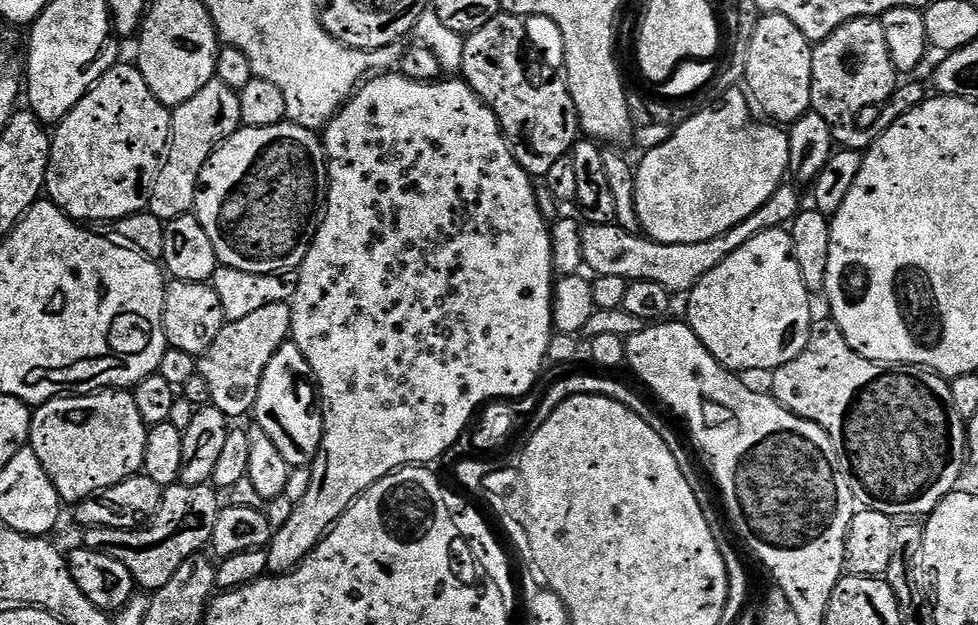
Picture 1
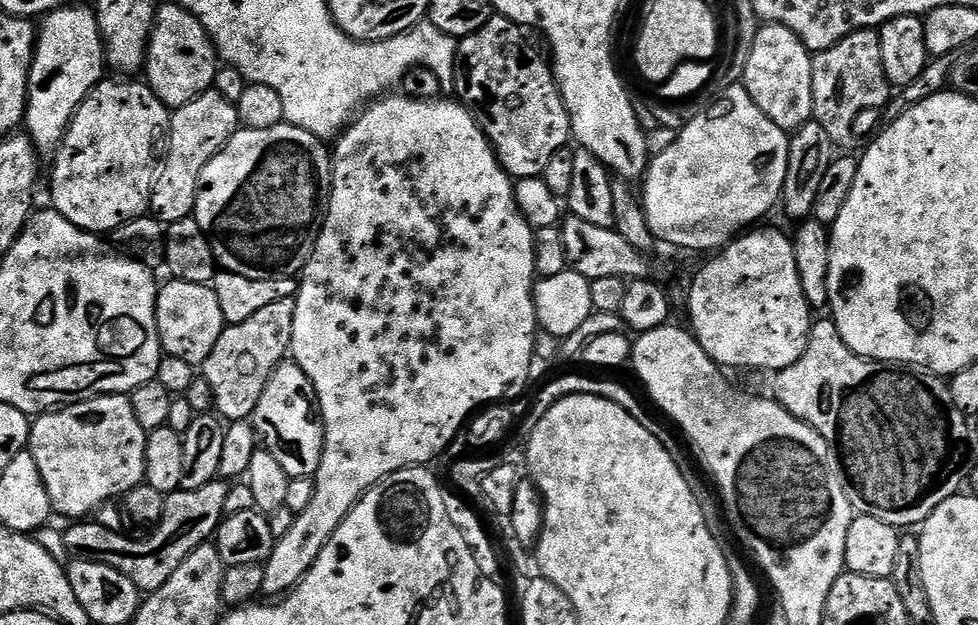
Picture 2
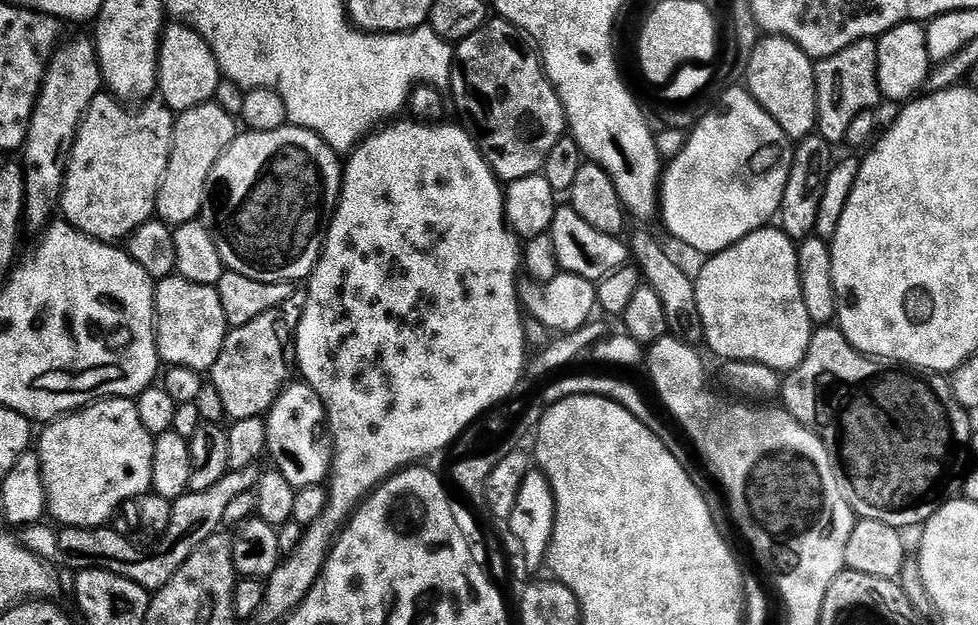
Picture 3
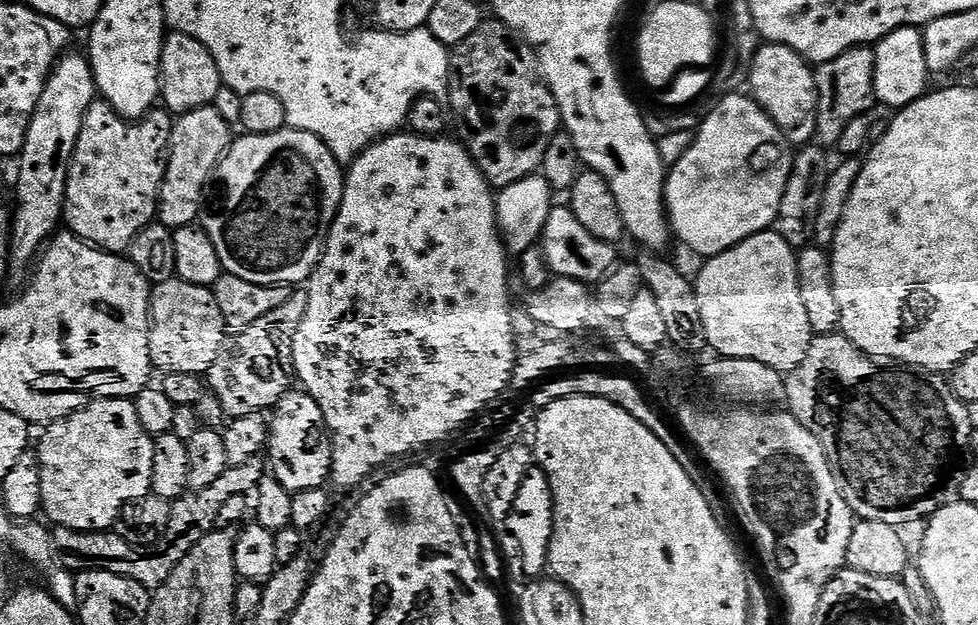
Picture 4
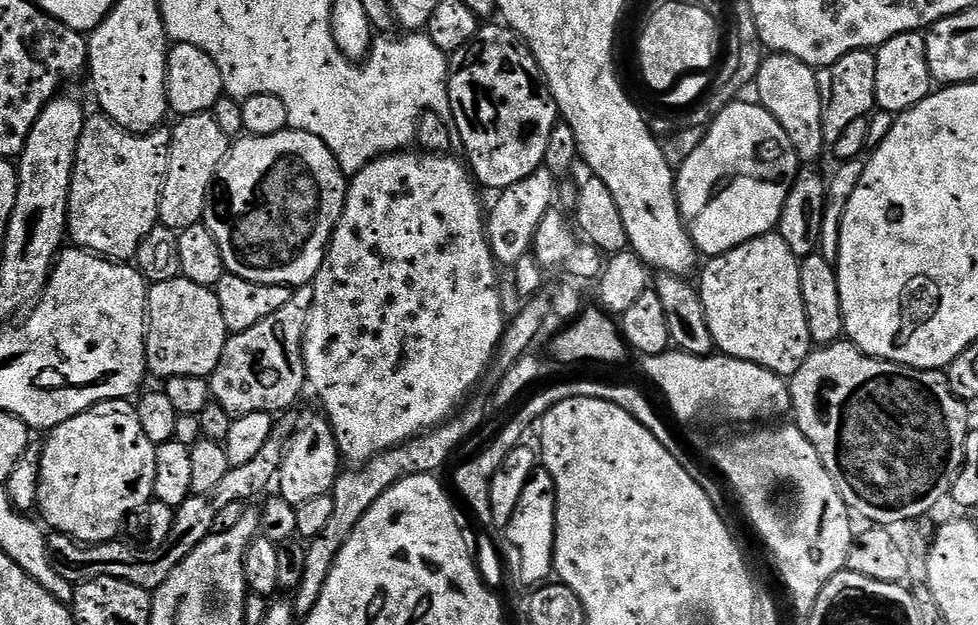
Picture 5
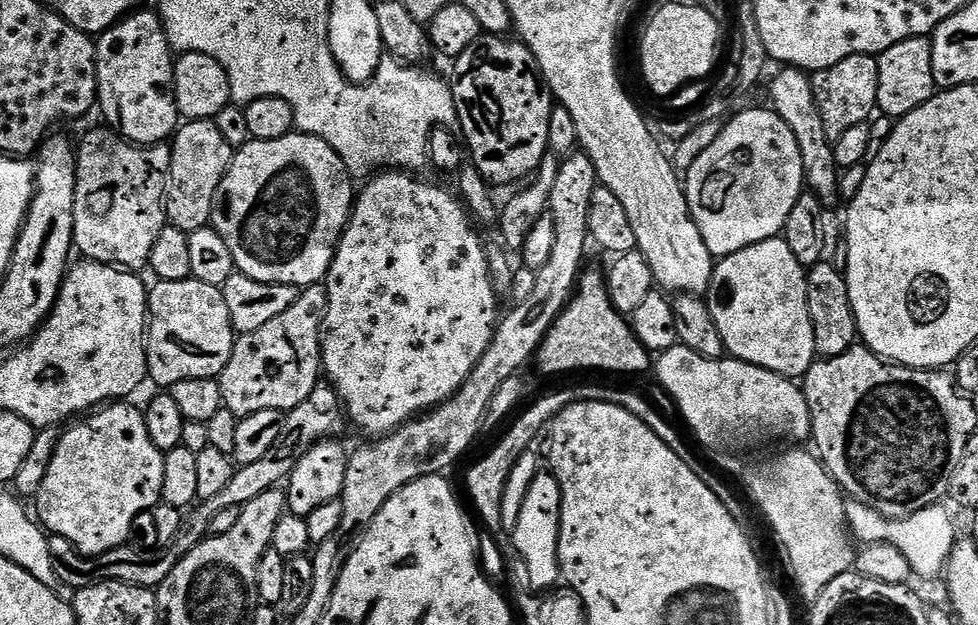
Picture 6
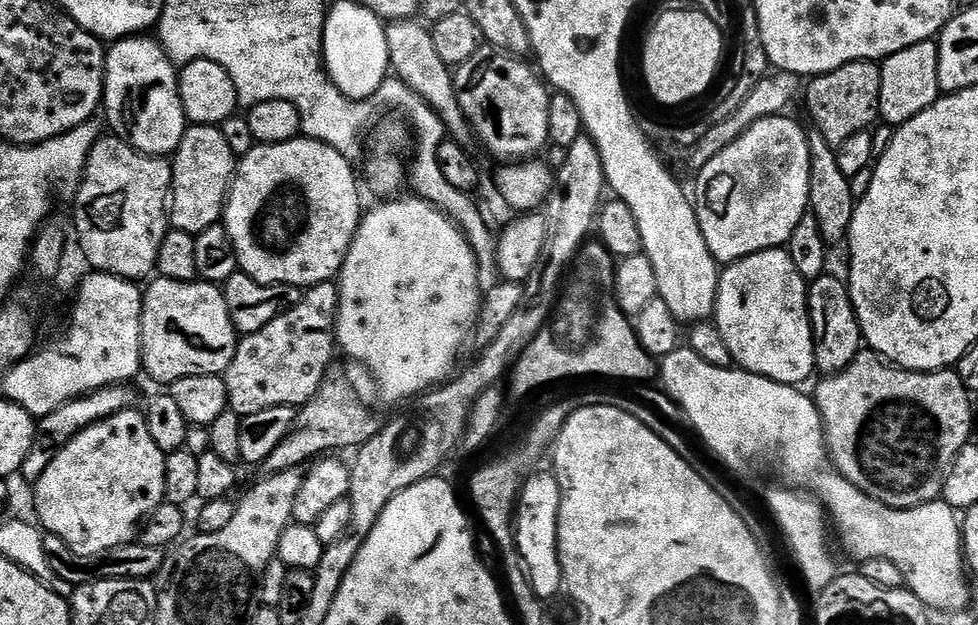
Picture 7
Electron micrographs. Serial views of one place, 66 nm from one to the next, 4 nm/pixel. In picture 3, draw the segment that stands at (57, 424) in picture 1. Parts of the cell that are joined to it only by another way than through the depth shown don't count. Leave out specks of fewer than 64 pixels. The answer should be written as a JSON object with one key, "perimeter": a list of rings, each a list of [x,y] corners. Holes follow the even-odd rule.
{"perimeter":[[[101,398],[83,408],[76,409],[75,412],[69,412],[63,416],[56,417],[55,420],[43,425],[44,433],[39,433],[38,444],[40,440],[40,448],[38,447],[38,455],[40,457],[40,473],[42,474],[42,482],[44,483],[44,499],[46,501],[46,512],[49,517],[57,525],[66,528],[98,528],[109,523],[108,520],[116,512],[119,504],[135,501],[137,498],[145,495],[152,486],[152,441],[154,439],[152,433],[146,430],[146,426],[142,426],[142,418],[138,418],[138,410],[136,409],[135,399],[132,398]]]}

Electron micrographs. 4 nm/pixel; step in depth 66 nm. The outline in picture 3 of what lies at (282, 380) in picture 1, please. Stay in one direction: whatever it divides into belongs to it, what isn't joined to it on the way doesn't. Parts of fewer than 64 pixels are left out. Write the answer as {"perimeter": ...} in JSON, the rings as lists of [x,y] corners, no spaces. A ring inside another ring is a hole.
{"perimeter":[[[289,382],[281,388],[273,401],[271,408],[266,413],[264,426],[266,428],[266,442],[268,443],[266,452],[274,463],[275,471],[286,478],[293,488],[299,490],[306,486],[324,484],[327,481],[328,473],[332,467],[332,442],[329,433],[326,431],[326,417],[324,415],[324,404],[318,398],[318,394],[303,382]]]}

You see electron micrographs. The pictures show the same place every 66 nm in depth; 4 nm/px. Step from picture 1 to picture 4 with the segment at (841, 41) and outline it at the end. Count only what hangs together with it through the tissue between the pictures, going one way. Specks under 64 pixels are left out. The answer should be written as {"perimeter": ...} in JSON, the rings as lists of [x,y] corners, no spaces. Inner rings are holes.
{"perimeter":[[[868,46],[851,48],[838,54],[838,58],[819,65],[815,73],[818,94],[816,134],[821,145],[836,146],[846,126],[854,118],[871,113],[872,104],[877,103],[874,90],[874,51]]]}

